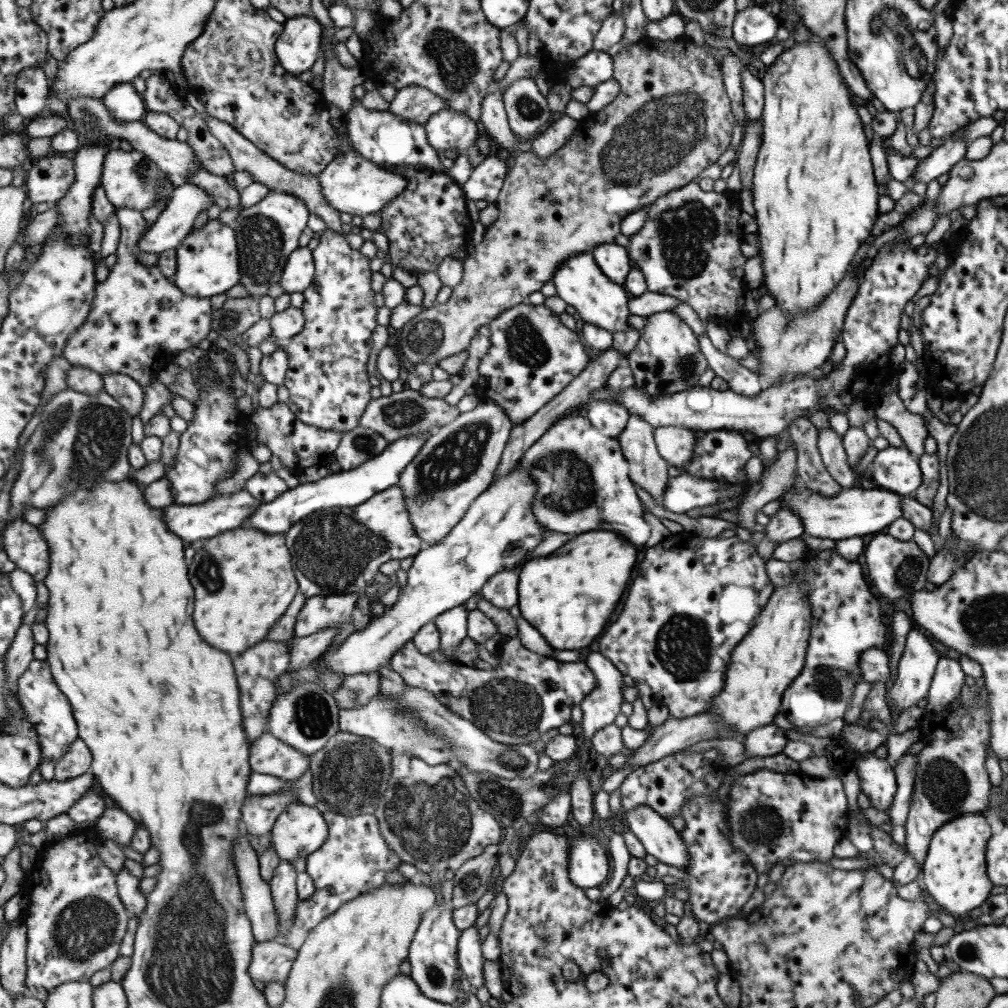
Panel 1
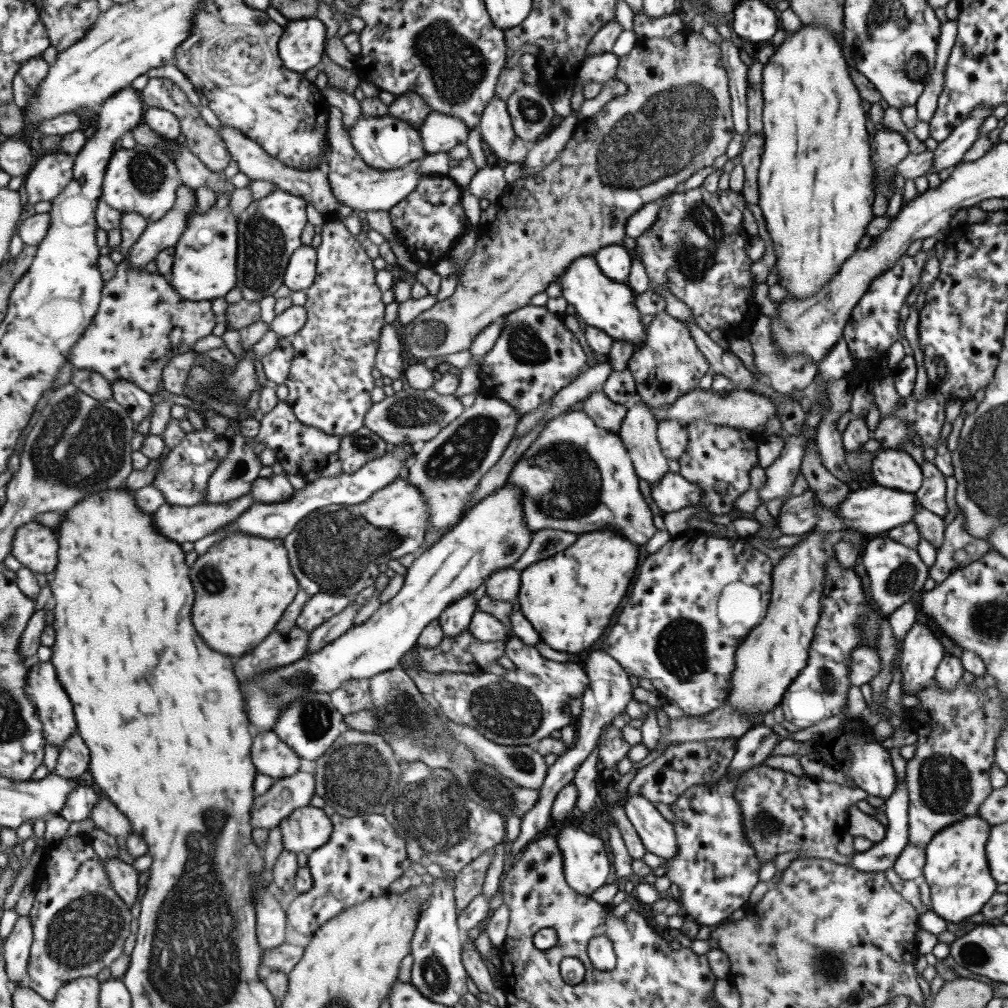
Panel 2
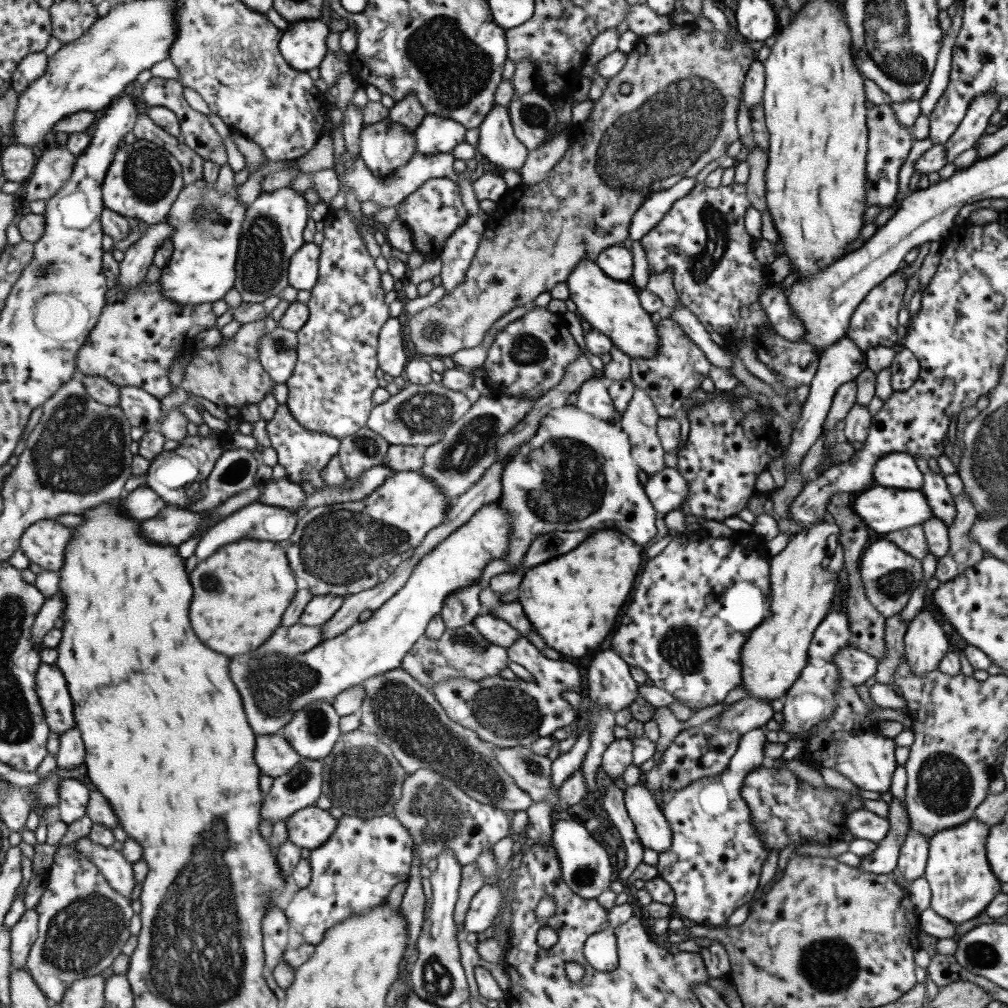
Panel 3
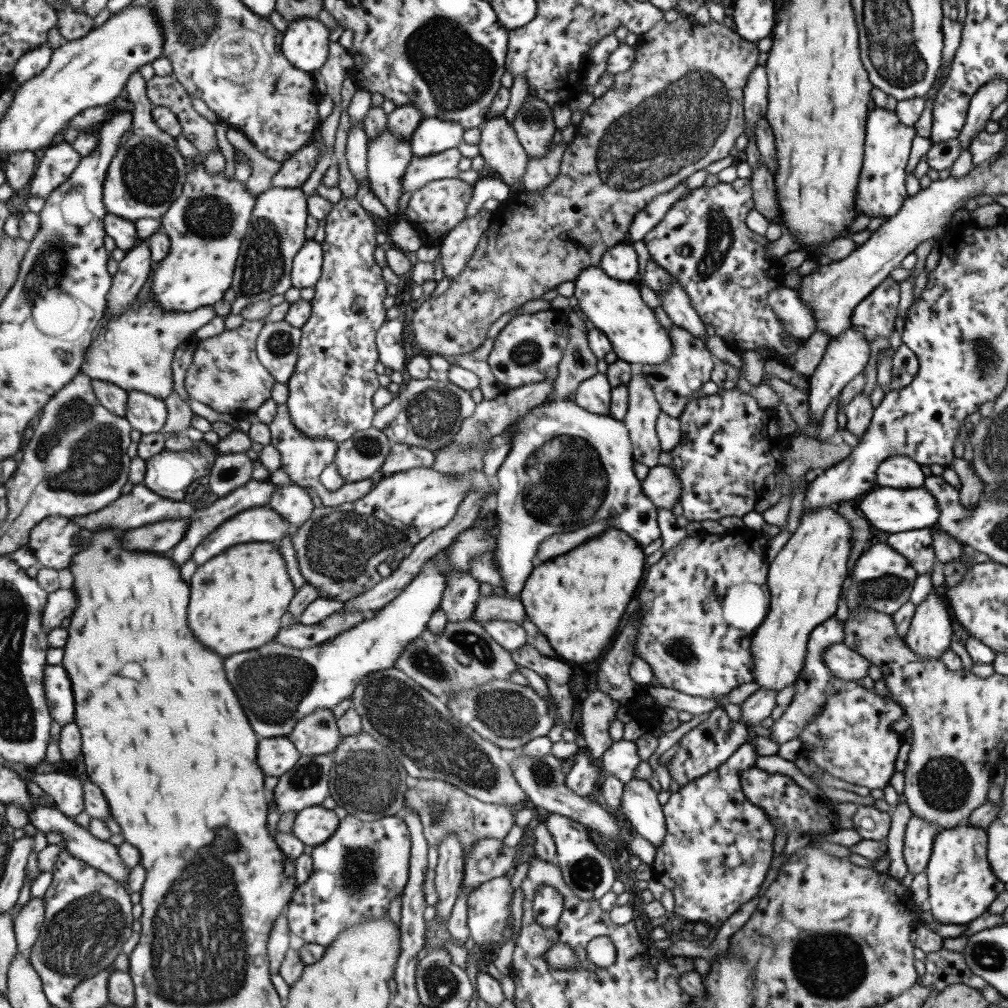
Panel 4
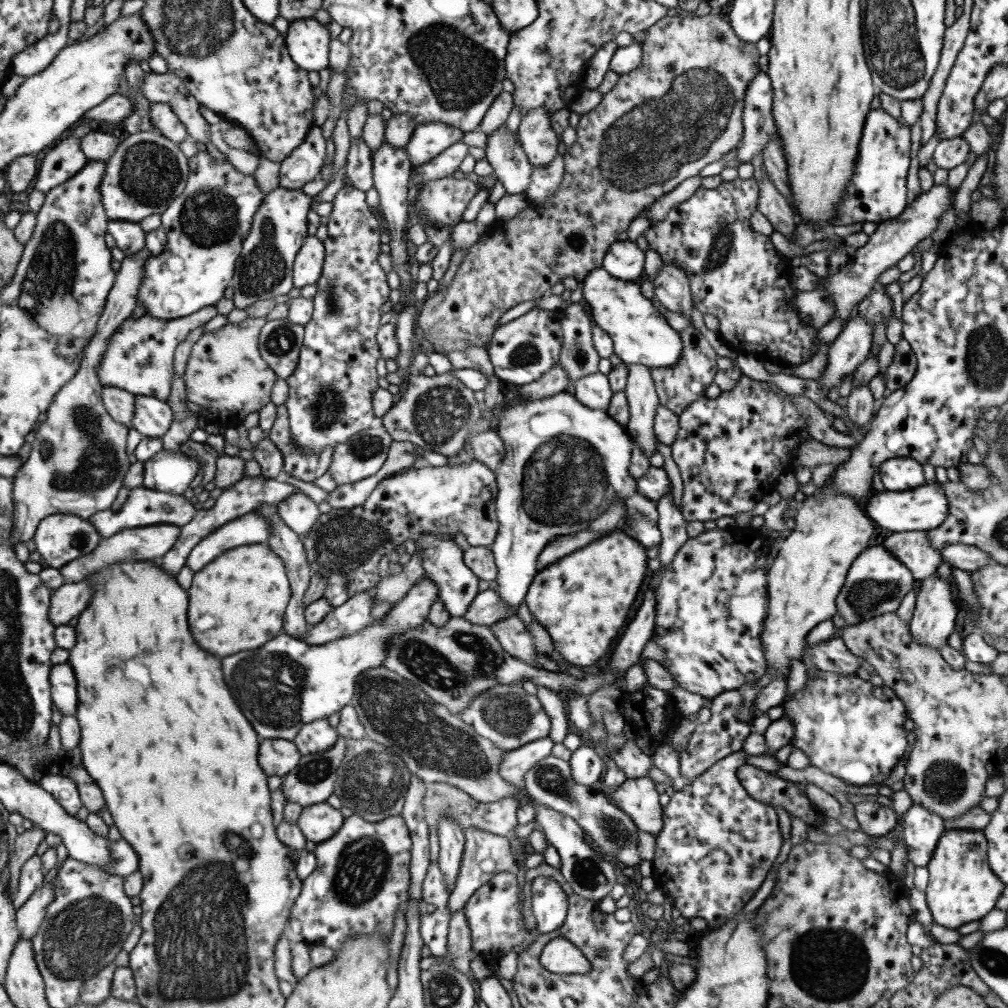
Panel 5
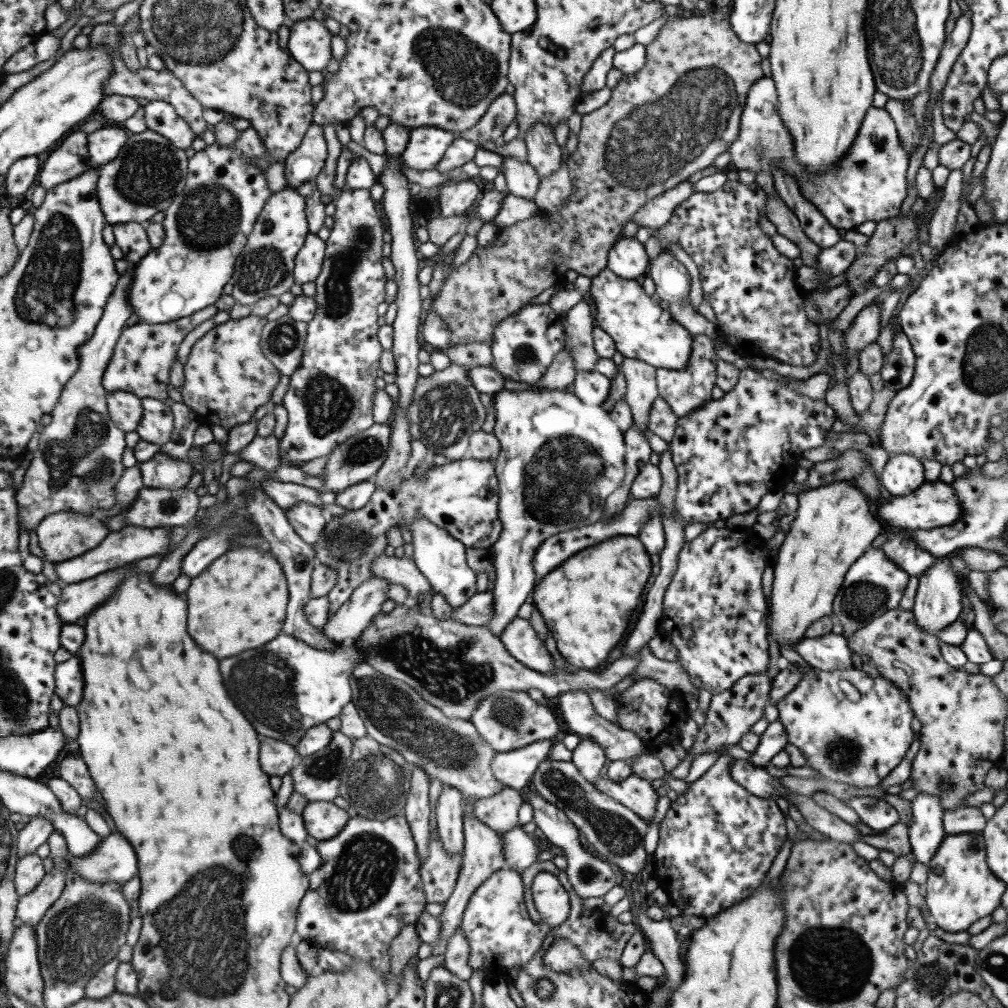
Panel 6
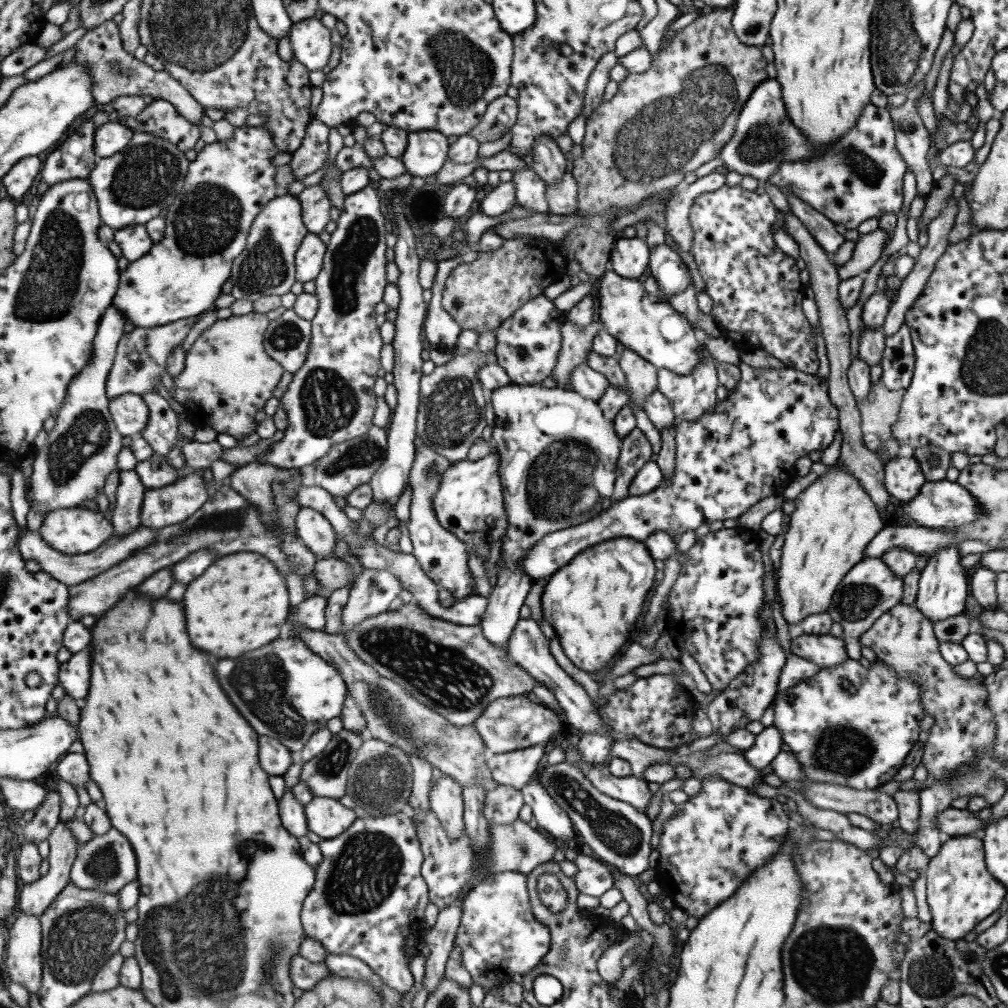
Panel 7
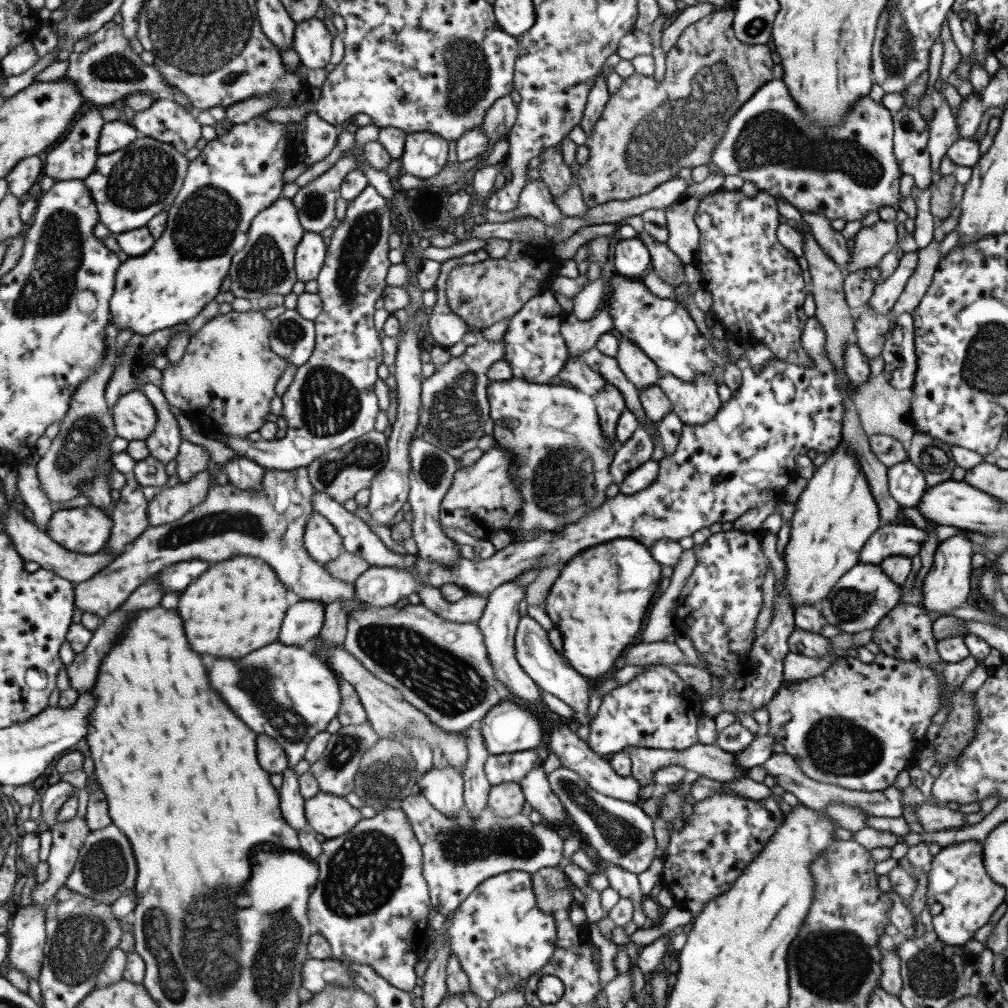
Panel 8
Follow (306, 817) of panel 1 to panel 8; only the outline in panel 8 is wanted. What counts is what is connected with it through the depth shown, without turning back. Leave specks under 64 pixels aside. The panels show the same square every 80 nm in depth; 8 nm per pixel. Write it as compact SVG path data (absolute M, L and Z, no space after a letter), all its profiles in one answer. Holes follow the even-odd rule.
M320 792L306 800L309 827L326 839L334 839L352 831L368 811L355 808L345 796Z

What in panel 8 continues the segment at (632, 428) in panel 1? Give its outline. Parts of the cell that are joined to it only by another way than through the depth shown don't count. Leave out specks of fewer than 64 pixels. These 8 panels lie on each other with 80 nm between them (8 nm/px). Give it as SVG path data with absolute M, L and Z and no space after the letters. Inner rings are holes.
M619 336L618 340L614 359L625 378L636 389L656 384L659 370L655 363L624 336Z

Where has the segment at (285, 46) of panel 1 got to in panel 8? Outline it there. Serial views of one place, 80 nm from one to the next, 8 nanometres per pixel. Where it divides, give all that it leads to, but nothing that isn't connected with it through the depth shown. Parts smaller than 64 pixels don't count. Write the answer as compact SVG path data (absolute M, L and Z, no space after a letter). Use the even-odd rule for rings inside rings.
M313 17L298 23L294 49L299 53L302 64L309 69L325 68L331 62L333 37L324 19Z

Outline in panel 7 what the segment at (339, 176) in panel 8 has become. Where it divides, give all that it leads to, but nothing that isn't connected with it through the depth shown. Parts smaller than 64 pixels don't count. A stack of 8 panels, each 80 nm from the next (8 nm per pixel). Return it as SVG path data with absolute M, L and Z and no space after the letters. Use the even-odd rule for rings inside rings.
M318 185L308 187L297 196L301 200L303 208L304 222L308 226L308 231L314 234L321 234L327 228L327 224L331 222L331 197L325 191L325 187Z

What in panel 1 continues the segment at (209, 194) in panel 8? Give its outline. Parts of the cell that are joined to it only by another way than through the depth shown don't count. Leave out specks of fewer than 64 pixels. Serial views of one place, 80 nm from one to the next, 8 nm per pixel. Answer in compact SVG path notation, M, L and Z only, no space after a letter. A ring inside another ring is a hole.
M217 219L209 220L199 230L193 230L185 241L178 246L178 271L173 278L174 283L189 296L211 298L218 294L232 291L241 282L240 248L237 242L237 232Z

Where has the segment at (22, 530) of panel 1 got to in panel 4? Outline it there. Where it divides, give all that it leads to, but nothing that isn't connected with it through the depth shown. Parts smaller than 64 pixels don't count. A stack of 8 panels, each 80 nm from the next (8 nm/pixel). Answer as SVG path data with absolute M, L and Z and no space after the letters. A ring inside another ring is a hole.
M51 516L32 530L27 546L45 568L70 568L73 557L87 548L94 532L79 526L70 517Z

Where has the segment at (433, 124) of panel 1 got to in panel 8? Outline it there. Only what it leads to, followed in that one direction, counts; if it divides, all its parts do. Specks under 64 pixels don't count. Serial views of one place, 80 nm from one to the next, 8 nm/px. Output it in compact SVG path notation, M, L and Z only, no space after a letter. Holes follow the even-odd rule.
M425 131L407 133L398 161L405 174L429 179L446 165L447 150L447 141L438 134Z

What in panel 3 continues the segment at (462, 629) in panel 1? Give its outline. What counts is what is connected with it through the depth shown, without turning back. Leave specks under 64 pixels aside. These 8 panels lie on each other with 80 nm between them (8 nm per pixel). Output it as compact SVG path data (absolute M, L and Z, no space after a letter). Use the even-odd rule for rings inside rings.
M478 582L471 586L465 586L459 590L454 590L444 603L440 617L445 628L459 628L469 624L483 609L477 600L480 585Z

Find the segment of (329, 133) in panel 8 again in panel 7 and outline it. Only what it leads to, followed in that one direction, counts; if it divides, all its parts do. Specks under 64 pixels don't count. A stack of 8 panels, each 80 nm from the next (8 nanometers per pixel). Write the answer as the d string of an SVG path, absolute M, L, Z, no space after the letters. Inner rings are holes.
M315 118L307 127L303 144L292 154L290 161L293 175L297 180L305 180L325 166L329 159L331 127Z

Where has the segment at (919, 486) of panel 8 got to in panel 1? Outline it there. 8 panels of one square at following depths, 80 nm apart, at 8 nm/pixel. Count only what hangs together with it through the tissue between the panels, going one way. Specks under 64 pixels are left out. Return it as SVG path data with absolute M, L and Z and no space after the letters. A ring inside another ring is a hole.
M888 446L878 450L870 464L871 476L877 488L898 495L912 495L921 484L918 461L907 449Z

